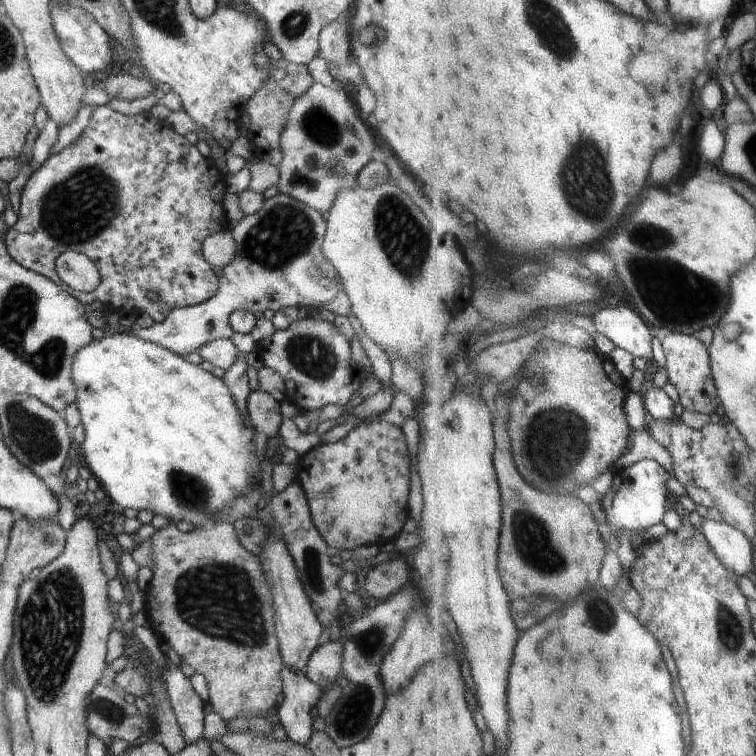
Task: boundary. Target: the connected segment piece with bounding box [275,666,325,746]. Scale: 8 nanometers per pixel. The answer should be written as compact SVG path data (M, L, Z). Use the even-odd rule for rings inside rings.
M287 666L282 667L280 676L284 700L275 709L280 724L284 727L288 739L307 746L313 731L310 712L324 696L325 690L302 672L296 672Z

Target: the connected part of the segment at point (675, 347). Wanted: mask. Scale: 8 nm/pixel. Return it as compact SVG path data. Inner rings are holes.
M671 332L662 342L667 358L667 372L671 381L679 391L680 408L686 408L694 412L706 412L714 414L722 400L720 400L717 382L714 382L713 360L709 348L702 342L699 335L687 335L686 333Z

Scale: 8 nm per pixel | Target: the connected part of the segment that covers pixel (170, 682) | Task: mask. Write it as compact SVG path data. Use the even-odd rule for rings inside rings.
M169 659L162 669L162 678L165 682L172 712L174 712L180 732L187 744L203 738L204 702L192 688L190 679L178 668L178 665Z

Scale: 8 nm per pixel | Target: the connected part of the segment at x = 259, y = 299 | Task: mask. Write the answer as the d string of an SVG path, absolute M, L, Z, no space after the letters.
M279 194L266 199L258 212L245 216L239 224L232 227L231 234L236 244L236 254L232 264L222 268L222 276L218 277L220 288L215 297L191 307L173 310L161 323L154 323L148 328L133 326L126 332L130 336L157 344L182 357L198 352L204 344L214 340L231 339L229 318L236 310L246 310L254 315L258 312L270 314L284 306L306 306L309 311L324 308L334 312L336 316L350 316L350 301L344 292L340 276L332 263L322 254L321 244L326 231L326 221L322 213L315 208L310 208L288 195Z

